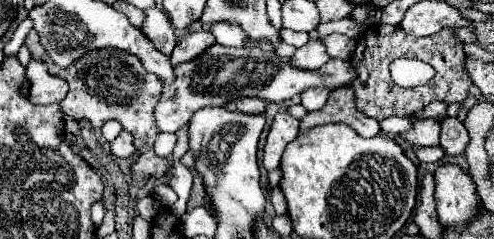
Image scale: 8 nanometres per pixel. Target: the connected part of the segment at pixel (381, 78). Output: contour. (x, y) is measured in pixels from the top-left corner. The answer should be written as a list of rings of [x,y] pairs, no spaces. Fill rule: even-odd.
[[[375,24],[369,26],[357,40],[357,48],[353,50],[351,58],[347,60],[351,68],[355,70],[353,80],[353,92],[355,92],[355,106],[359,112],[363,112],[369,118],[375,118],[377,122],[383,122],[391,116],[413,116],[421,112],[431,102],[463,102],[467,98],[467,92],[471,88],[471,78],[463,66],[463,42],[453,34],[451,28],[443,28],[441,32],[425,38],[411,38],[409,34],[403,34],[399,26],[387,26],[387,24]],[[393,58],[417,58],[421,62],[427,62],[435,68],[435,76],[423,84],[413,88],[403,88],[393,82],[389,64]]]

